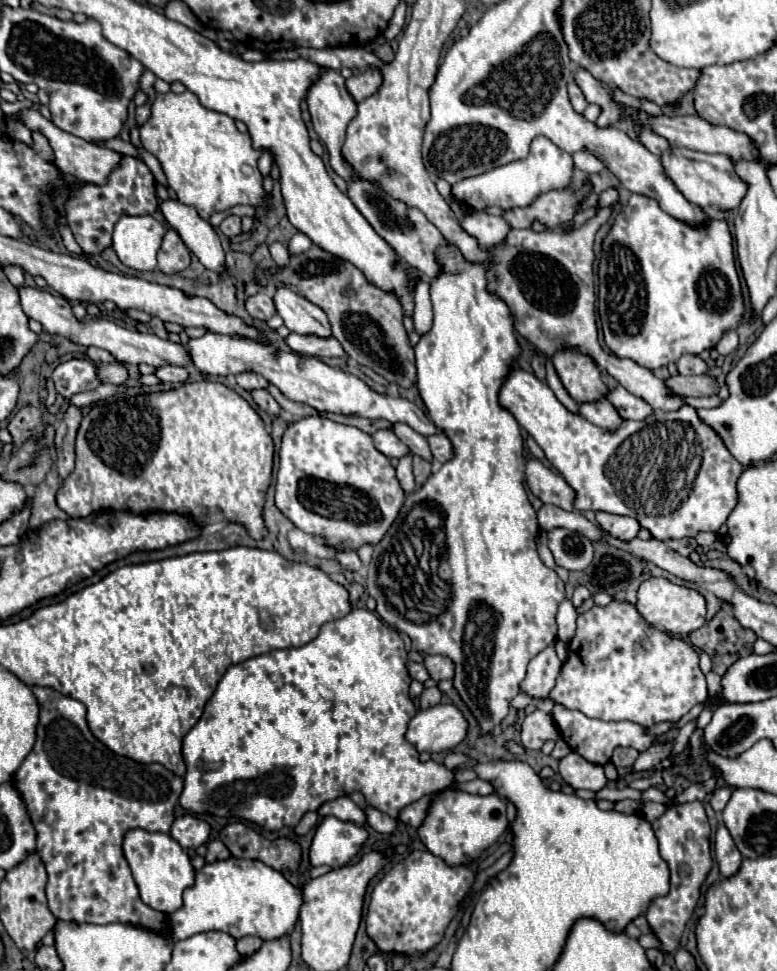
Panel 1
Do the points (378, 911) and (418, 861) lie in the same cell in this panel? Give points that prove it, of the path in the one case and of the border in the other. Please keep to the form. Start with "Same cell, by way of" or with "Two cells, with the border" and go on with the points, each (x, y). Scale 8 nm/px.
Same cell, by way of (376, 906), (403, 894)

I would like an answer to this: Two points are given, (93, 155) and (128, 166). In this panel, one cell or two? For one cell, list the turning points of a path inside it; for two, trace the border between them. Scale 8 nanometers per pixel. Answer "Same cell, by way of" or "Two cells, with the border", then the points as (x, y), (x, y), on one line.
Two cells, with the border (81, 184), (105, 184), (105, 182), (107, 182), (109, 174), (111, 174), (111, 172), (116, 168), (116, 165), (119, 165), (119, 160), (122, 156)

